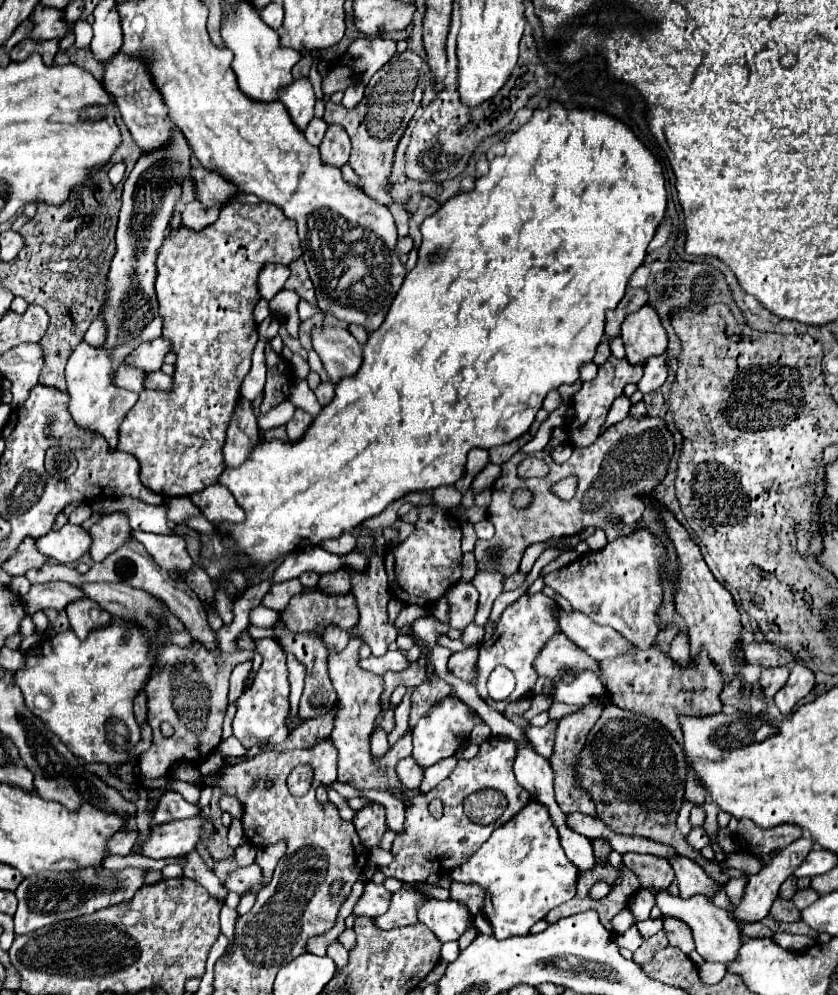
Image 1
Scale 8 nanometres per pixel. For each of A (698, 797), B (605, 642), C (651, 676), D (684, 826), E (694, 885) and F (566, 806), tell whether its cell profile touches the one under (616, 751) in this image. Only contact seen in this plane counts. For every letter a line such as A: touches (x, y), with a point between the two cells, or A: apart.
A: touches (684, 785)
B: apart
C: touches (649, 717)
D: touches (676, 821)
E: touches (701, 867)
F: touches (578, 761)

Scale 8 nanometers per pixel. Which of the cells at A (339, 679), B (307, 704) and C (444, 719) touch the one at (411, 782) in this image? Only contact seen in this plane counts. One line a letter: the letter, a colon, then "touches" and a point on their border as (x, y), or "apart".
A: touches (396, 775)
B: apart
C: touches (417, 762)

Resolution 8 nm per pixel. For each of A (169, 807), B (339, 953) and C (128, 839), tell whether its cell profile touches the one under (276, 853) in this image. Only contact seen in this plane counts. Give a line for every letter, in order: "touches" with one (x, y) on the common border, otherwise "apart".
A: apart
B: apart
C: apart

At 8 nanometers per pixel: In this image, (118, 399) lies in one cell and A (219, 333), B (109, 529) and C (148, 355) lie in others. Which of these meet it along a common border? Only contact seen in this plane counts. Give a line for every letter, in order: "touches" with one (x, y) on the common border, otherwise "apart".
A: touches (155, 280)
B: apart
C: touches (141, 342)

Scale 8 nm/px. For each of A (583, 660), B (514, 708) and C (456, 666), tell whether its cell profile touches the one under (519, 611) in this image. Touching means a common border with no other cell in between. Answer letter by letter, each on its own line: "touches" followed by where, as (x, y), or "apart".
A: touches (540, 651)
B: touches (515, 700)
C: touches (475, 665)

